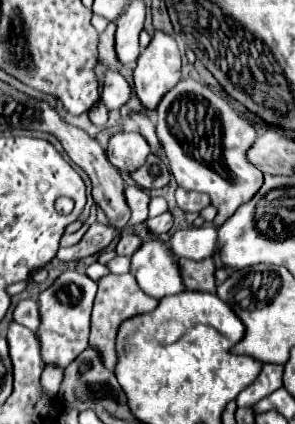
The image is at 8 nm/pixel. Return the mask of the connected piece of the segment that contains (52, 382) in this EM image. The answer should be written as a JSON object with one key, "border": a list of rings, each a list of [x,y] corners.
{"border":[[[48,365],[48,367],[44,369],[44,373],[42,373],[44,391],[50,393],[50,395],[58,395],[62,377],[64,377],[64,369],[62,369],[62,367],[58,367],[58,365]]]}

